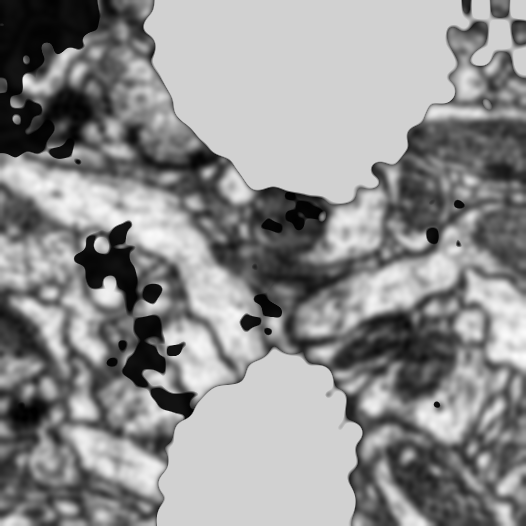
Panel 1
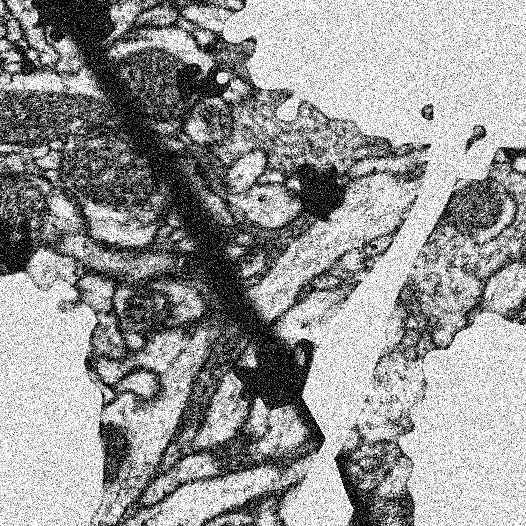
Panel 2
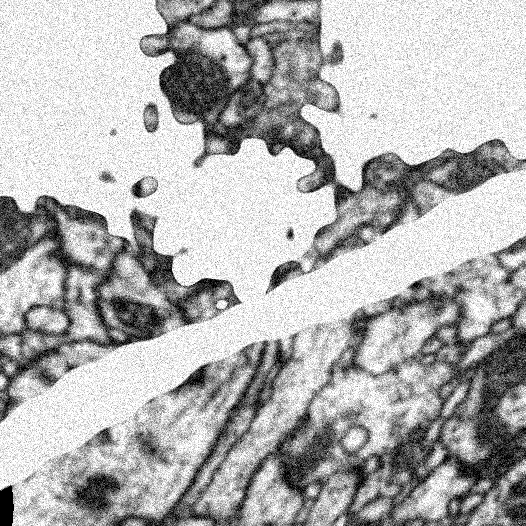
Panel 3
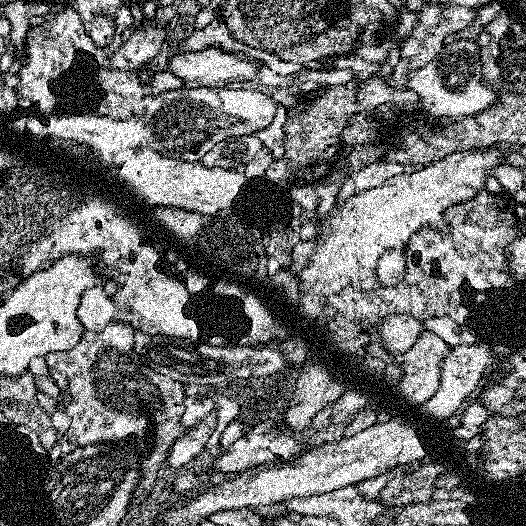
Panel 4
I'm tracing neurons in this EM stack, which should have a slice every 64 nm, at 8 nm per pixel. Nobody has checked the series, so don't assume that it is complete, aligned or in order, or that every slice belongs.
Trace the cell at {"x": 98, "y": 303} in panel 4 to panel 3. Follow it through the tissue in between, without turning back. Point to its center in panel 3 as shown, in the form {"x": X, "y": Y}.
{"x": 51, "y": 322}

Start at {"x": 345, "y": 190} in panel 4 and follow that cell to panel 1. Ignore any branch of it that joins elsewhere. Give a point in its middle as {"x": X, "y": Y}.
{"x": 79, "y": 154}

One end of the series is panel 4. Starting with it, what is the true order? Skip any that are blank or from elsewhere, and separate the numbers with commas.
4, 1, 2, 3

